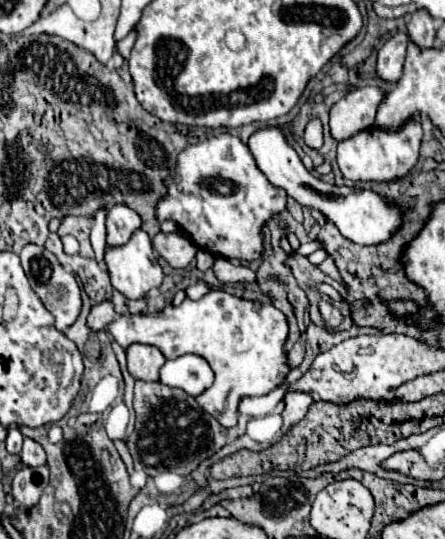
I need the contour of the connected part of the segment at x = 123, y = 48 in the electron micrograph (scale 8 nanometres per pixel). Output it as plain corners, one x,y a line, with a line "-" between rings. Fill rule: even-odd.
132,30
124,40
120,40
120,42
116,44
116,50
118,50
118,54
120,54
122,58
128,58
130,52
132,52
132,46
134,46
134,30

